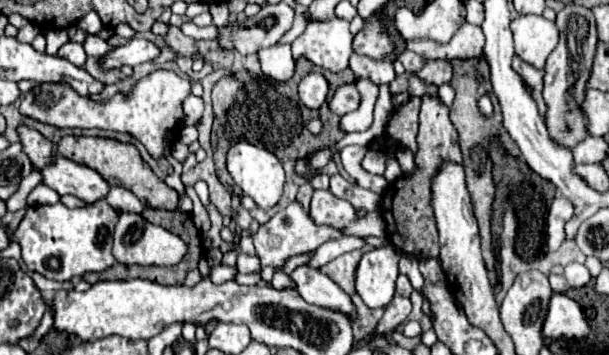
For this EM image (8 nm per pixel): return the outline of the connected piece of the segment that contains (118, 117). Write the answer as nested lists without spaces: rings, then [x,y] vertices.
[[[158,69],[142,77],[130,93],[116,93],[110,101],[100,103],[92,97],[82,97],[70,85],[62,83],[36,83],[32,91],[22,95],[20,113],[40,123],[54,127],[78,127],[78,129],[108,129],[128,133],[138,139],[154,159],[166,155],[166,145],[176,141],[182,127],[182,101],[190,95],[190,81],[174,71]]]

